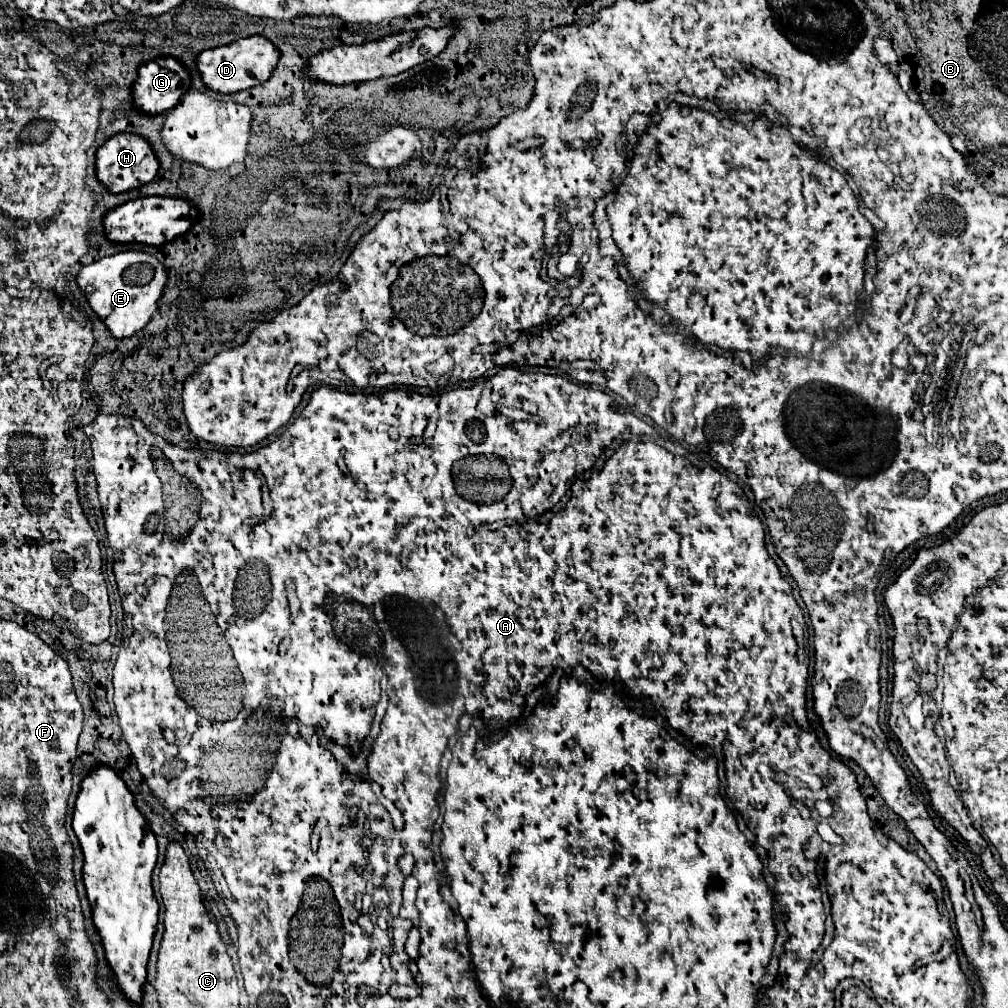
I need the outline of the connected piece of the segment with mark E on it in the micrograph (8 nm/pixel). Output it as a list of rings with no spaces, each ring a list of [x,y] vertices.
[[[121,251],[111,257],[103,257],[85,265],[77,275],[77,283],[85,291],[89,305],[117,339],[135,335],[151,321],[163,297],[167,279],[167,267],[155,255],[143,251]]]

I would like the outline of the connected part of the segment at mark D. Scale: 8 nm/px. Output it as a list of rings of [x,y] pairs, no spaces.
[[[251,35],[251,37],[245,37],[245,39],[233,41],[229,45],[203,51],[197,59],[197,67],[201,71],[201,77],[203,77],[205,85],[211,87],[213,91],[237,93],[237,91],[243,91],[243,89],[265,83],[271,77],[273,69],[277,67],[279,57],[281,57],[279,49],[267,37]]]

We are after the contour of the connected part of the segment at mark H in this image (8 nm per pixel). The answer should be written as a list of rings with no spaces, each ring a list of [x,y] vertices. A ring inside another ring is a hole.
[[[117,133],[97,149],[95,169],[99,181],[107,185],[111,193],[123,193],[151,183],[159,171],[159,159],[145,137],[139,137],[135,133]]]

